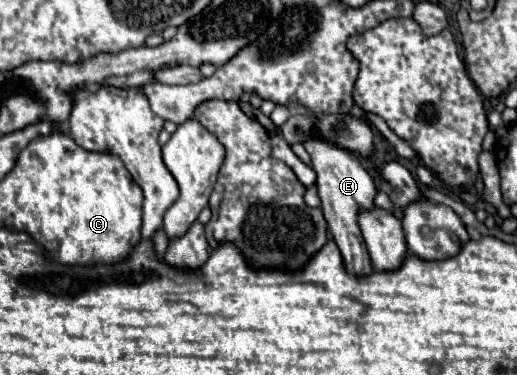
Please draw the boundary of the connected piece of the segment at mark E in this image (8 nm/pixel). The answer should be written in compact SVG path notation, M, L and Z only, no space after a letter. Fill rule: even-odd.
M313 134L309 140L303 142L303 146L311 156L313 170L317 172L317 188L319 188L319 198L321 198L321 210L325 214L325 220L327 220L329 230L333 234L333 240L341 250L341 256L347 264L347 270L355 272L357 276L363 276L363 274L371 272L371 258L369 258L365 240L361 236L361 230L359 230L359 224L357 224L357 214L363 208L373 208L373 198L377 194L373 178L361 166L357 154L323 140L319 134Z

